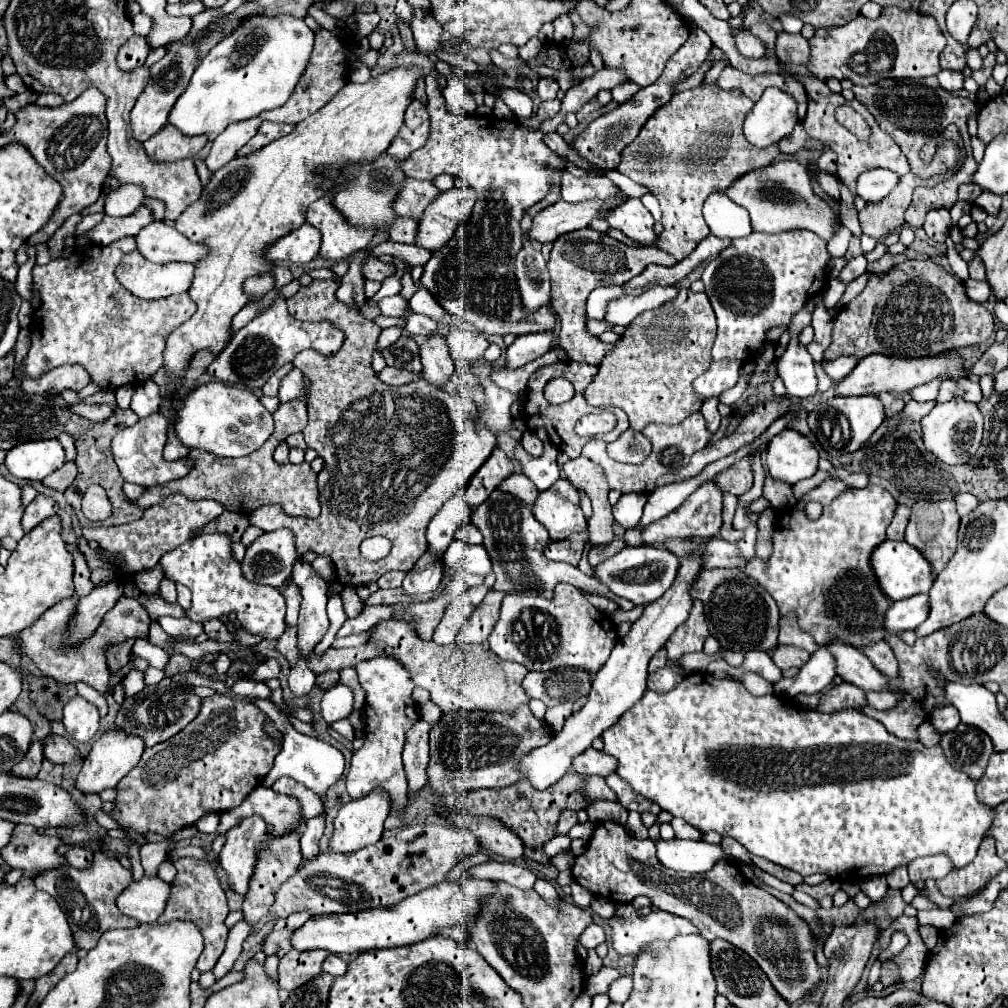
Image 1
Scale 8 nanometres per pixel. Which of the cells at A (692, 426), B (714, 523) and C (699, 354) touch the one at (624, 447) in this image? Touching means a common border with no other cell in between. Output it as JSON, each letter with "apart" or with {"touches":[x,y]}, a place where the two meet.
{"A":{"touches":[630,462]},"B":"apart","C":{"touches":[635,429]}}

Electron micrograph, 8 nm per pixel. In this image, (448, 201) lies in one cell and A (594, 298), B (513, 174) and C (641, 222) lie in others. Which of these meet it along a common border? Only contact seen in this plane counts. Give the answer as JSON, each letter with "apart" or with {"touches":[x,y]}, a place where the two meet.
{"A":"apart","B":{"touches":[463,223]},"C":"apart"}

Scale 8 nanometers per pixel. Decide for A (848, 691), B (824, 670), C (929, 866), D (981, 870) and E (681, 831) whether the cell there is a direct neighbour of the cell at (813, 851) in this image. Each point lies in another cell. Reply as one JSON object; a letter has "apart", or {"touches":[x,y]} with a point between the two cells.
{"A":{"touches":[837,709]},"B":{"touches":[780,695]},"C":{"touches":[933,855]},"D":{"touches":[974,858]},"E":{"touches":[689,823]}}

